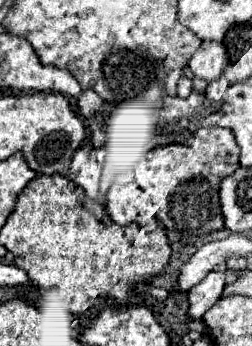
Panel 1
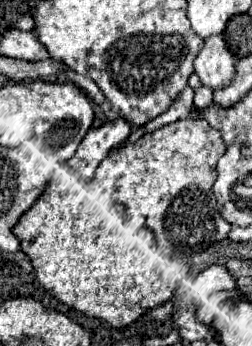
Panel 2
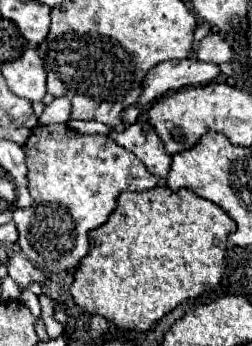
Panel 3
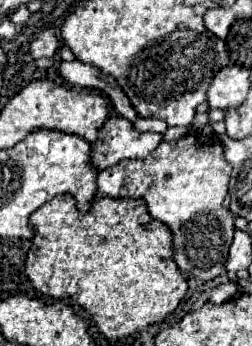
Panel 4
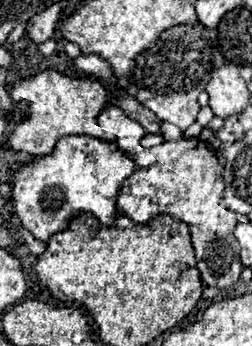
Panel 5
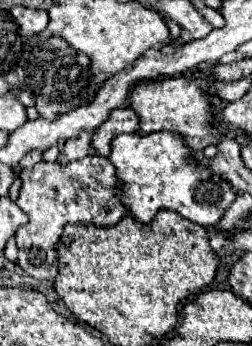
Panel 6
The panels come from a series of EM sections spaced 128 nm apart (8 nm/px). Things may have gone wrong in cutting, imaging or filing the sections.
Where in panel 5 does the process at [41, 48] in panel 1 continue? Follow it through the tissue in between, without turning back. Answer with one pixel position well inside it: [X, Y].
[161, 55]

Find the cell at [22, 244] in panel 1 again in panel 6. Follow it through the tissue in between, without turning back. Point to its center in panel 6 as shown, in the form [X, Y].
[126, 281]

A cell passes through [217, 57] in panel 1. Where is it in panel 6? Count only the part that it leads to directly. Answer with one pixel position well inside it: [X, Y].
[4, 113]

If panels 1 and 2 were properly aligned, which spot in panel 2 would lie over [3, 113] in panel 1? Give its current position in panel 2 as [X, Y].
[3, 102]

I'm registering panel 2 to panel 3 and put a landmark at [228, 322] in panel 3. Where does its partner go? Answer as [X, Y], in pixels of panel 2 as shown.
[27, 325]

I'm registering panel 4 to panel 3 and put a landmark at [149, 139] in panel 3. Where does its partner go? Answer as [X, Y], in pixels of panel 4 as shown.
[102, 139]

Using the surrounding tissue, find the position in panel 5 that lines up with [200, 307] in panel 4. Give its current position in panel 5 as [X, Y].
[210, 313]

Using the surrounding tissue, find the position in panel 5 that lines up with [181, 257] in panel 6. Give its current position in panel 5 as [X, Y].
[80, 263]

